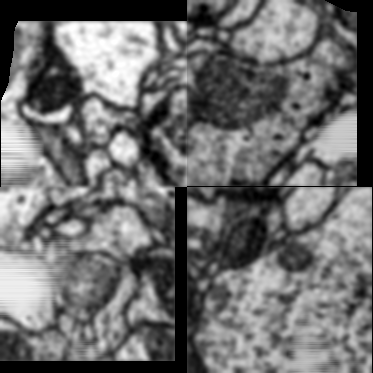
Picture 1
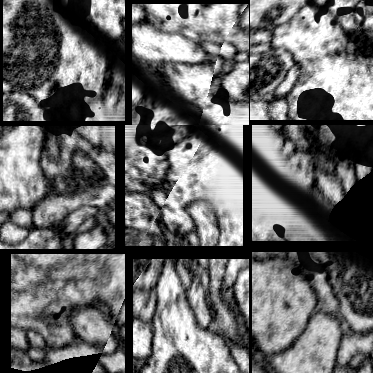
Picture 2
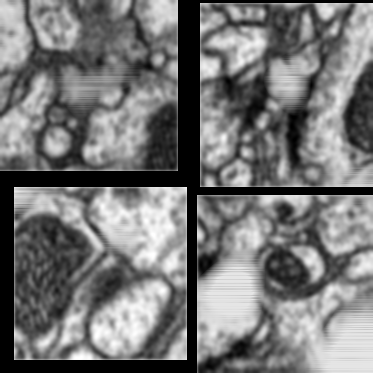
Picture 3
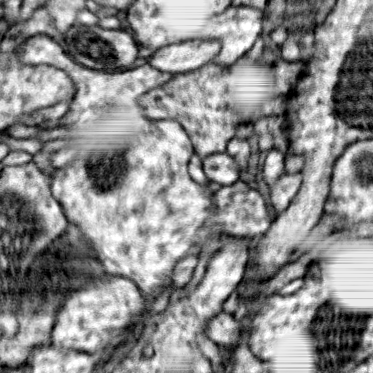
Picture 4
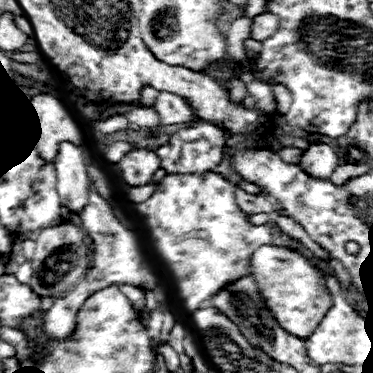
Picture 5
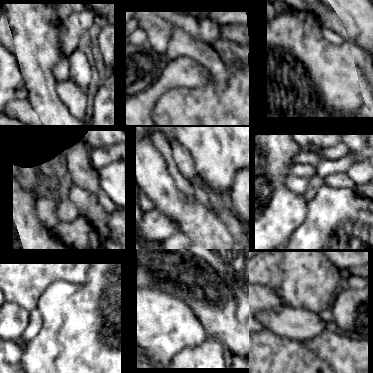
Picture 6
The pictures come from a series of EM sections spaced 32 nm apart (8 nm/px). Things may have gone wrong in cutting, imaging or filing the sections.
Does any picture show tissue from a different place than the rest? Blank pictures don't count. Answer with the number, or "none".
1

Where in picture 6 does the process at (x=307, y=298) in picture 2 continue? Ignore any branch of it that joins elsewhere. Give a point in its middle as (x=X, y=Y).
(x=161, y=326)

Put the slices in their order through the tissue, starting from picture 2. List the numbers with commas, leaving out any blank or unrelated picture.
2, 3, 5, 4, 6

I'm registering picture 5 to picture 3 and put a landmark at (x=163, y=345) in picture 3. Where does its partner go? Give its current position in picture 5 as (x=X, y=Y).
(x=323, y=260)

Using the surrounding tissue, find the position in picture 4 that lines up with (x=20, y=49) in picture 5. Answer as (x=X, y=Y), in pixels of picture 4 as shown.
(x=305, y=3)

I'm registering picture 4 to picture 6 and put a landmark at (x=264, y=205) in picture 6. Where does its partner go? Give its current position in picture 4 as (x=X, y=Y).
(x=93, y=174)

